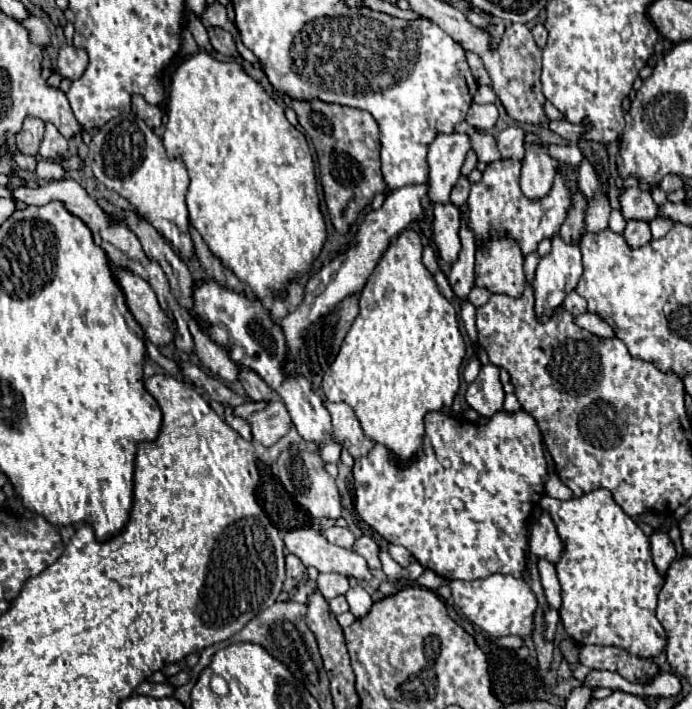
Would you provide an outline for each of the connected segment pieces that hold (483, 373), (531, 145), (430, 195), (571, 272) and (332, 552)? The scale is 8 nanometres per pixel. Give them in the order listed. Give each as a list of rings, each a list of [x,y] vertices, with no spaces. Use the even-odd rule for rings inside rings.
[[[495,364],[481,366],[477,380],[469,384],[465,392],[465,398],[467,404],[485,418],[491,418],[495,412],[499,412],[505,398],[503,384],[499,380],[499,368]]]
[[[535,134],[525,136],[525,160],[521,168],[521,190],[529,200],[541,200],[549,194],[559,162],[547,156],[545,146]]]
[[[439,134],[427,152],[427,194],[421,198],[425,216],[433,220],[435,204],[449,204],[449,192],[461,176],[465,154],[471,150],[467,134]]]
[[[559,236],[551,238],[553,242],[553,250],[551,254],[547,254],[545,258],[541,258],[537,270],[535,270],[535,278],[533,278],[533,290],[535,290],[535,314],[539,322],[547,322],[557,308],[561,308],[565,296],[575,288],[575,284],[579,282],[579,276],[583,272],[583,264],[581,264],[581,252],[579,246],[567,244],[563,242]]]
[[[311,528],[289,530],[283,536],[283,542],[285,548],[295,554],[305,566],[315,566],[319,572],[337,572],[347,578],[353,576],[357,580],[371,578],[371,570],[361,556],[329,544]]]

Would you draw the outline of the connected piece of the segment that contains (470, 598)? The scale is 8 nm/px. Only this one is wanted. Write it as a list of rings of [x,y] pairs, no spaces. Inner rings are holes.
[[[493,574],[491,578],[471,580],[471,582],[449,580],[449,588],[451,588],[453,604],[485,634],[489,634],[493,638],[499,638],[499,636],[527,638],[527,636],[531,636],[531,632],[535,628],[533,614],[539,604],[525,580],[513,578],[513,576],[503,576],[503,574]]]

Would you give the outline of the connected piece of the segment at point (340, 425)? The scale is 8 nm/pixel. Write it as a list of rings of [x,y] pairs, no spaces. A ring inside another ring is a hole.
[[[325,400],[325,406],[327,406],[327,410],[331,412],[331,418],[333,418],[335,440],[339,444],[343,444],[355,460],[369,454],[369,450],[373,448],[373,442],[365,438],[355,412],[345,402],[335,404],[335,402]]]

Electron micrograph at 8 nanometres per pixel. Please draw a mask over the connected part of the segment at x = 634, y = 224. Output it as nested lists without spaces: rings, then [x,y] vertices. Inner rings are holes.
[[[629,220],[623,234],[625,234],[627,244],[631,244],[633,248],[639,248],[651,240],[649,222],[645,222],[645,220]]]

